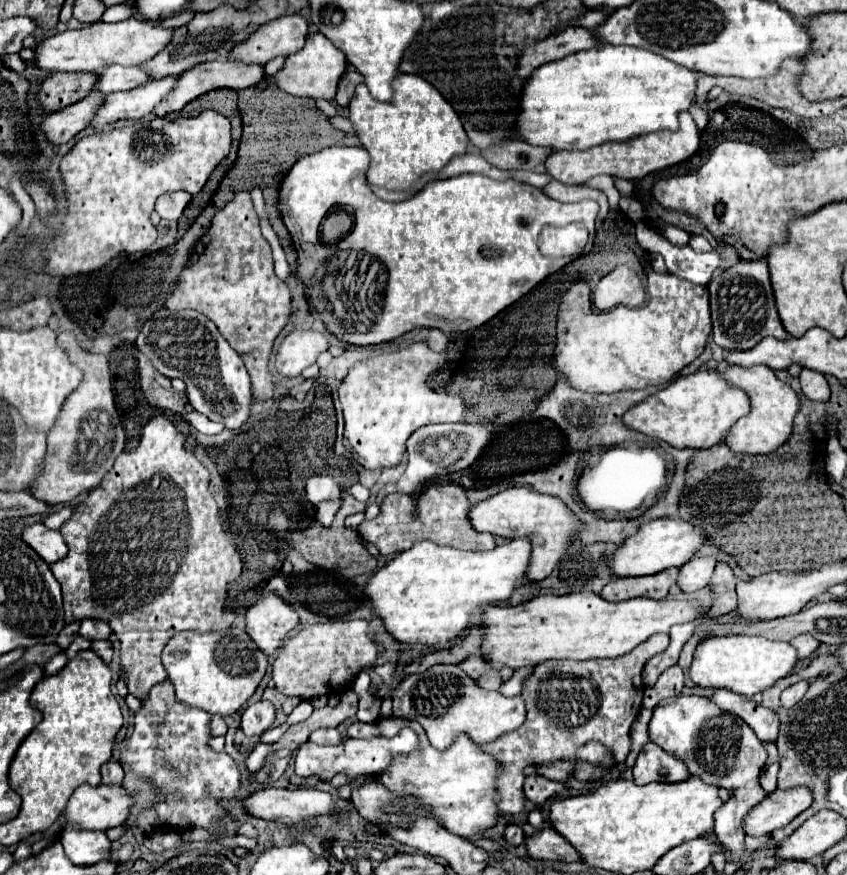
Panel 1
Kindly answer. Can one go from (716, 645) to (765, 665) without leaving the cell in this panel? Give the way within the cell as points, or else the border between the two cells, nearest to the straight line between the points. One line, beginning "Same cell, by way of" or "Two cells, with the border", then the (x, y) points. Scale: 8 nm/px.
Same cell, by way of (741, 654)

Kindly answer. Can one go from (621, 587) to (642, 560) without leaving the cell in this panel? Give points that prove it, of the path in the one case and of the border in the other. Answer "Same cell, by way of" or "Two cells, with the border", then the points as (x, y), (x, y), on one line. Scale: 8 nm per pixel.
Two cells, with the border (613, 578), (652, 576), (653, 574), (658, 574), (659, 572), (666, 570), (667, 568), (678, 567)

